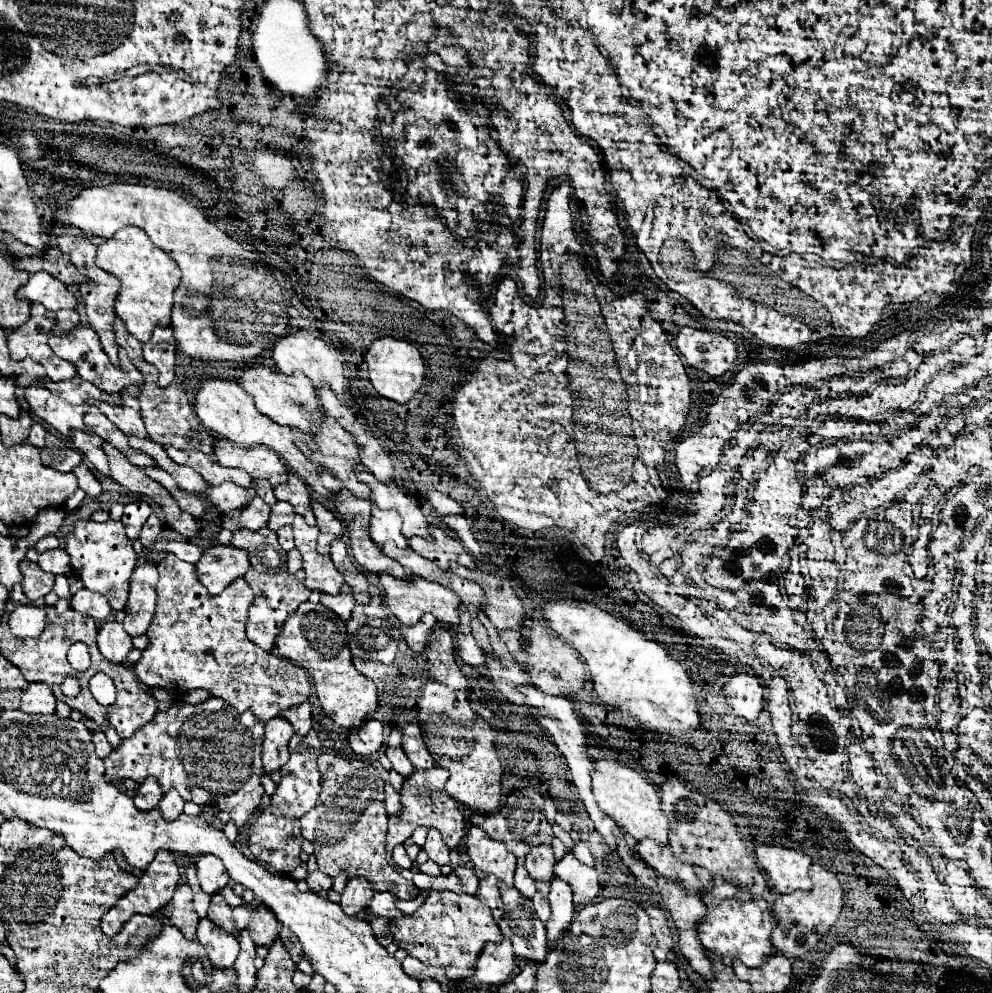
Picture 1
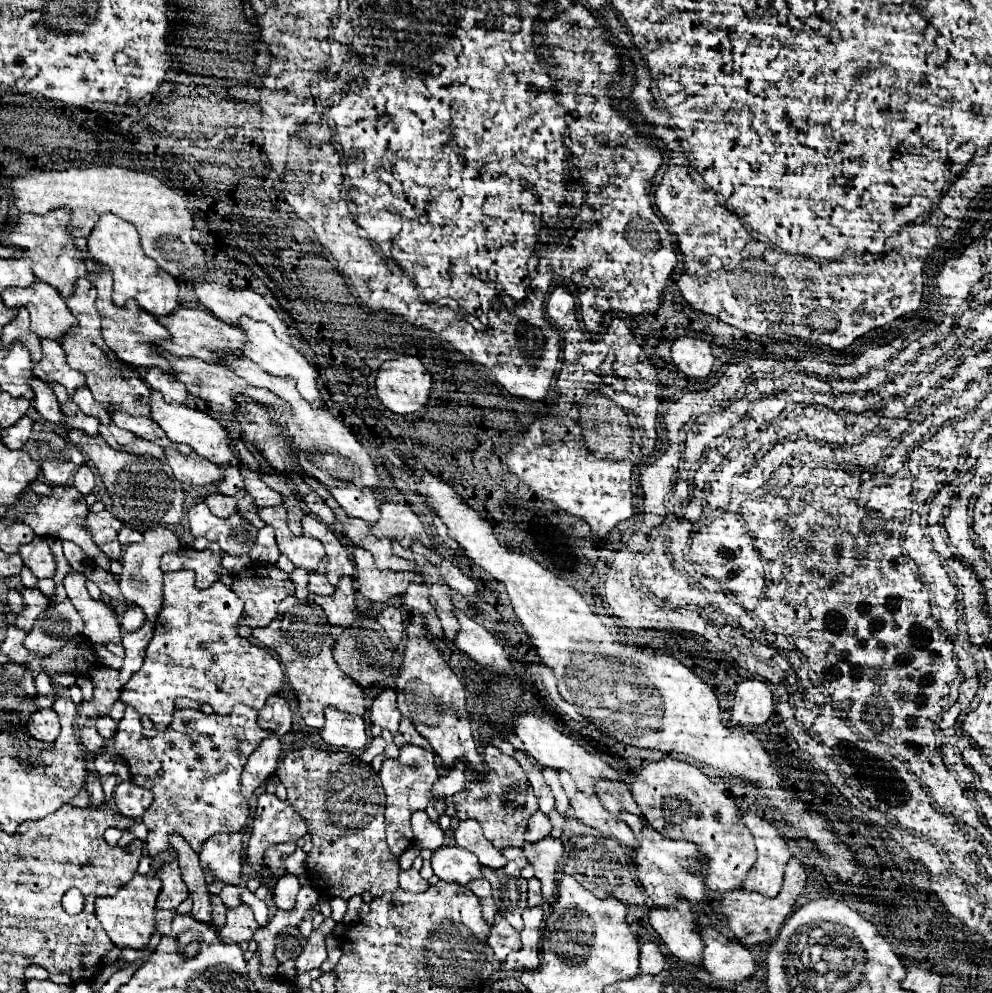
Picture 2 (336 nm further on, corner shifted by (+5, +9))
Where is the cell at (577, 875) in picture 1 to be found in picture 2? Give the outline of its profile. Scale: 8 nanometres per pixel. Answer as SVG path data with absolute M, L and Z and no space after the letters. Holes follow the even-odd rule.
M548 836L548 838L538 840L536 844L524 844L522 850L524 850L528 862L532 864L534 872L536 872L536 878L542 884L544 900L554 904L556 898L558 898L558 894L556 894L558 870L562 868L562 860L564 860L562 842Z

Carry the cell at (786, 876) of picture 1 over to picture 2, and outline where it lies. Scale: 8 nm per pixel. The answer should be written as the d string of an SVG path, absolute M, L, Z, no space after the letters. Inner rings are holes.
M740 812L740 820L754 836L758 850L756 864L750 868L742 888L758 892L766 898L774 898L782 888L782 872L786 868L788 858L792 856L786 846L786 840L770 822L756 814Z

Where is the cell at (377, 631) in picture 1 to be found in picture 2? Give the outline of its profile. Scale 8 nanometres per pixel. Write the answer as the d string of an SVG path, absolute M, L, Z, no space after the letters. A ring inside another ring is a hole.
M340 580L340 584L336 586L336 592L332 596L310 594L310 600L324 608L330 624L350 626L358 618L358 614L354 610L354 592L356 590L350 584Z

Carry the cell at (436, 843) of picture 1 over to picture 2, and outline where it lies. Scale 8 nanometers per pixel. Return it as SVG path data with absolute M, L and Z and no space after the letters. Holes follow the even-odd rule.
M442 846L432 854L432 870L444 882L466 886L472 880L482 878L482 866L478 858L458 846Z

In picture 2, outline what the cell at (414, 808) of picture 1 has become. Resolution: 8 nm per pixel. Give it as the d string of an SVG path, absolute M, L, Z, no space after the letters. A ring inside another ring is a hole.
M402 746L398 758L386 758L378 772L382 788L386 792L386 840L394 856L400 856L406 848L412 846L414 836L410 828L410 816L416 810L426 810L426 806L436 806L440 814L444 814L446 802L436 802L432 798L432 786L438 780L438 770L434 764L434 754L430 750L418 746Z

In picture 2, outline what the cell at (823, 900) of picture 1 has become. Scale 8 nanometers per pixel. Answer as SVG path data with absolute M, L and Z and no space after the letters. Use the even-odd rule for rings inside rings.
M790 858L786 864L786 870L784 870L784 882L782 882L780 894L774 900L766 900L764 896L758 896L758 892L746 892L746 890L726 892L722 896L722 914L726 916L730 930L736 930L734 938L744 946L772 942L792 912L794 900L798 898L796 892L802 892L804 886L806 886L806 868L802 866L800 860Z

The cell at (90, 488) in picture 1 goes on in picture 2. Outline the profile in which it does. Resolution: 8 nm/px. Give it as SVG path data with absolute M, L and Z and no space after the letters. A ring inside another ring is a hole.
M86 464L80 466L78 472L74 474L74 486L76 486L78 492L84 494L84 496L88 496L88 494L94 490L94 474L92 474L92 470L90 470Z

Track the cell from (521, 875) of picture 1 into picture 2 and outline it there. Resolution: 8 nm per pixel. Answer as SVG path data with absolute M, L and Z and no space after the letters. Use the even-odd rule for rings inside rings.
M504 848L504 850L502 850L502 854L504 854L508 860L516 862L520 868L524 868L524 866L528 864L528 860L526 860L526 858L524 858L524 854L522 854L522 848Z

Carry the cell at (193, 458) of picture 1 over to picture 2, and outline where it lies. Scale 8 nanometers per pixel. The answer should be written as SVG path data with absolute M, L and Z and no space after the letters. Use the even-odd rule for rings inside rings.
M112 412L110 418L112 418L112 422L114 422L118 428L128 430L128 432L136 434L138 438L152 440L152 442L156 442L156 444L162 446L162 448L170 446L170 448L176 448L176 450L182 452L182 454L192 454L192 452L194 452L194 450L192 450L190 446L186 446L186 444L176 444L176 442L172 442L172 440L166 436L166 432L162 432L162 428L158 428L150 418L144 418L144 416L138 416L138 418L136 418L136 416L130 416L130 414L126 414L126 412Z

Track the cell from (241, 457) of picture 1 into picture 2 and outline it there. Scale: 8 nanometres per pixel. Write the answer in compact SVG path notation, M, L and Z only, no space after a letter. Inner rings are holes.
M154 390L150 394L150 410L152 410L150 418L168 434L170 440L192 446L196 454L200 454L202 458L206 458L206 460L210 460L210 462L214 462L218 466L226 466L226 464L230 464L230 460L232 462L236 460L236 454L228 444L228 432L214 418L210 418L208 414L204 414L200 410L192 410L186 404L166 402L160 396L160 392L154 392Z

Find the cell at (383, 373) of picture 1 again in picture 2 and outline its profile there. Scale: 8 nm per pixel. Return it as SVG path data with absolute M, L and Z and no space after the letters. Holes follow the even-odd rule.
M398 356L382 364L376 378L380 402L396 414L414 414L428 404L432 376L416 356Z

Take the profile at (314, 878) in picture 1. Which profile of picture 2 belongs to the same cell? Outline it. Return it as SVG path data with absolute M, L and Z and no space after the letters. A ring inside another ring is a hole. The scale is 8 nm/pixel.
M284 874L276 888L274 888L274 904L280 908L280 910L292 910L296 906L296 896L298 896L298 890L300 890L300 884L296 880L296 876L292 874Z

